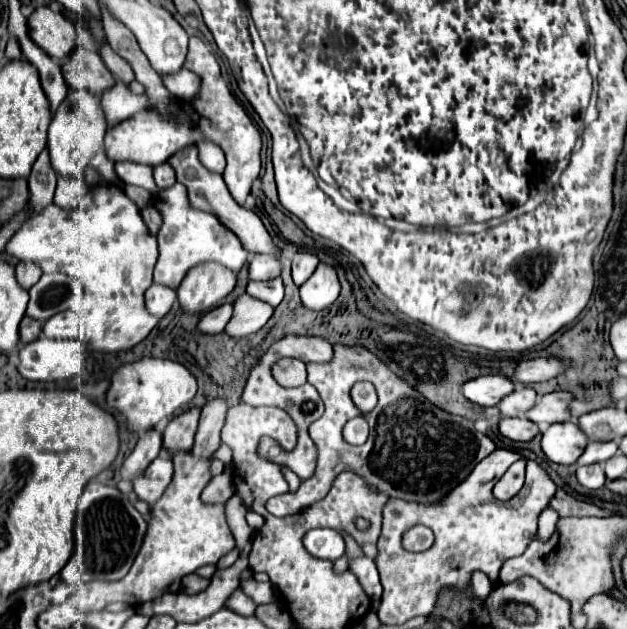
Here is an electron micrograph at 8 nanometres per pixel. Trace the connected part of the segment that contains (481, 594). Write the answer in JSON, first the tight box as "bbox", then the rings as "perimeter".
{"bbox":[471,571,493,599],"perimeter":[[[481,571],[473,573],[473,577],[471,577],[471,585],[473,585],[473,591],[475,591],[475,595],[477,595],[479,599],[485,599],[485,597],[491,593],[491,589],[493,589],[489,577],[487,577],[485,573],[481,573]]]}

